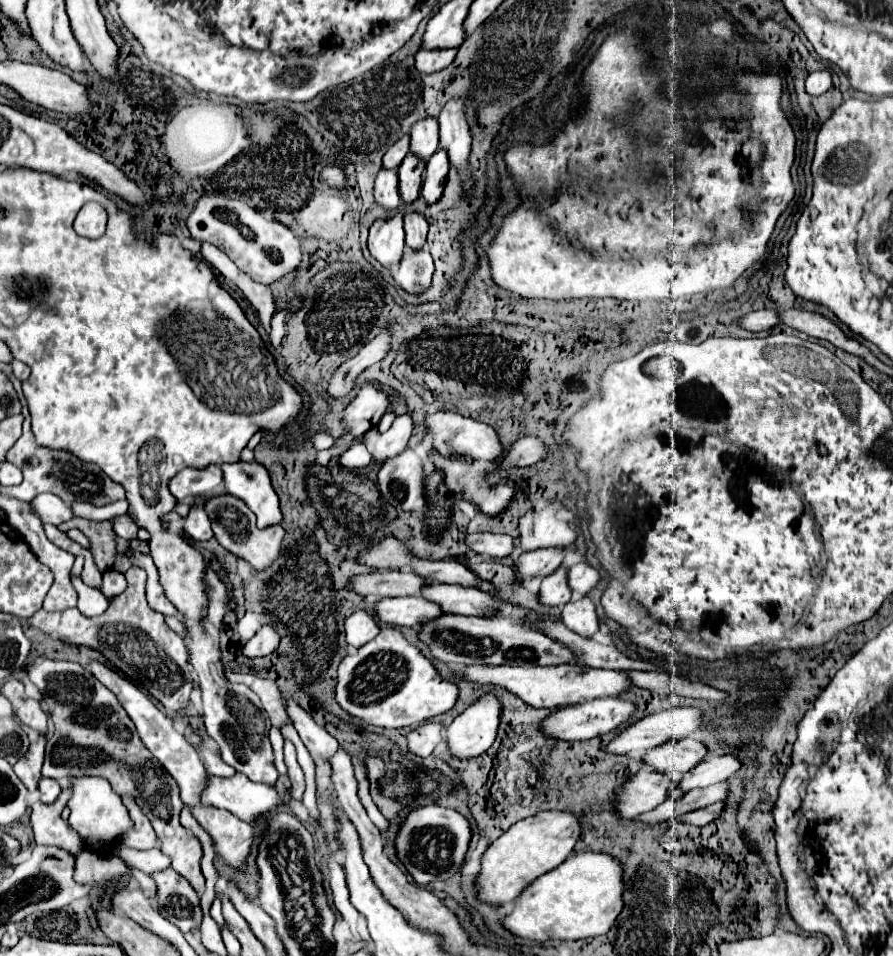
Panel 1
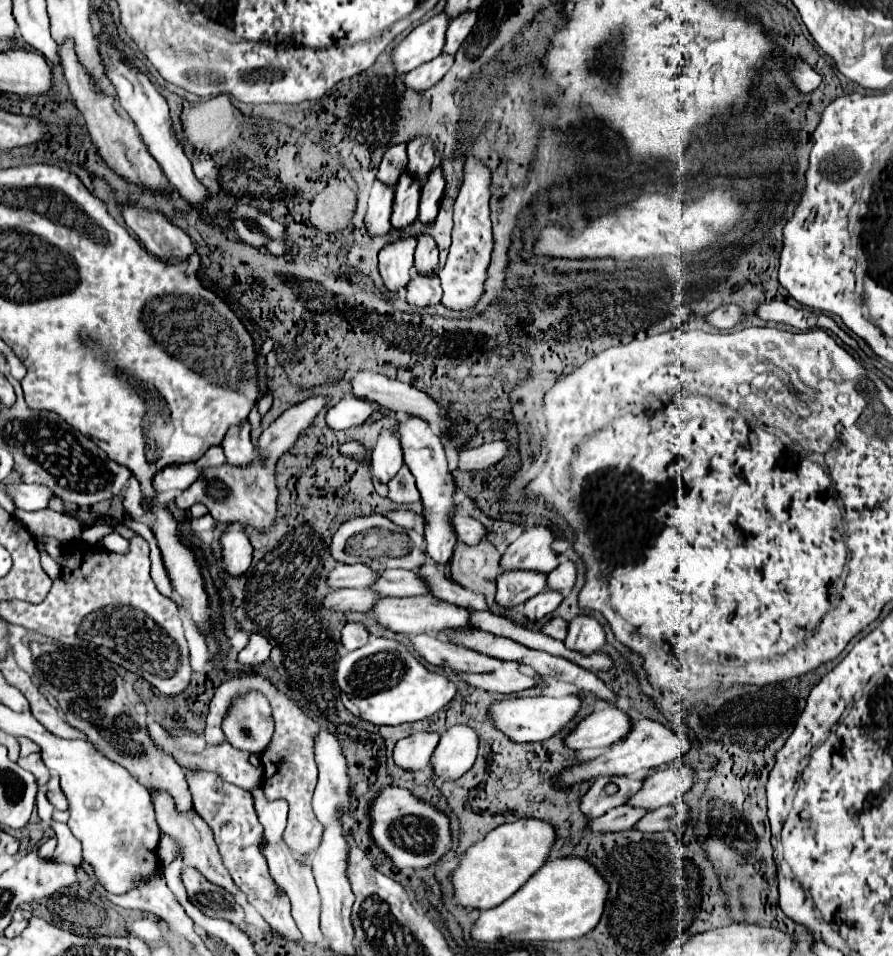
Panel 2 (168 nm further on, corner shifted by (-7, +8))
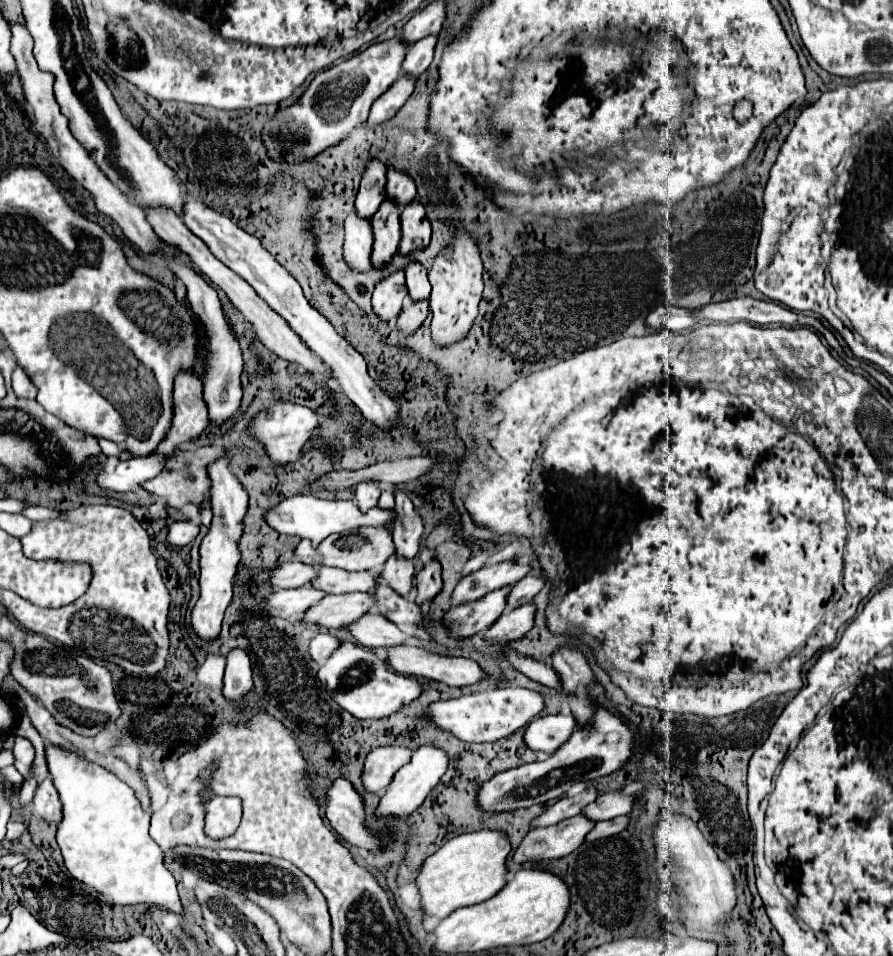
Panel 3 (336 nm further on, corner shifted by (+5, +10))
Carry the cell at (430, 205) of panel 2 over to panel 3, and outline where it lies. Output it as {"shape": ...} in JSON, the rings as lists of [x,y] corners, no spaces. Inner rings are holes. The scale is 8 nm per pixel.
{"shape":[[[414,201],[404,207],[400,213],[402,225],[402,241],[400,241],[400,255],[406,257],[418,249],[424,249],[430,243],[430,221],[426,219],[424,205]]]}

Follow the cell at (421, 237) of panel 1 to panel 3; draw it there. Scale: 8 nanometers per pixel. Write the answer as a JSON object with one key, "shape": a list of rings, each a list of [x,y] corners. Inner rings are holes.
{"shape":[[[408,263],[406,267],[406,285],[412,301],[422,301],[430,297],[428,271],[420,263]]]}

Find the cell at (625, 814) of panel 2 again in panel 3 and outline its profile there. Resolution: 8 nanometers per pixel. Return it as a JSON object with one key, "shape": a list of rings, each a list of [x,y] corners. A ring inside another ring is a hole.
{"shape":[[[576,815],[544,829],[532,829],[520,841],[512,859],[514,863],[526,863],[566,857],[584,843],[584,837],[592,827],[594,823],[590,819]]]}

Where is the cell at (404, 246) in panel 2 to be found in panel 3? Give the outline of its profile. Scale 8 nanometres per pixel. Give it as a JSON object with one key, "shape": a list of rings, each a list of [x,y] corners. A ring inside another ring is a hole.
{"shape":[[[396,271],[380,281],[372,295],[372,309],[380,321],[394,321],[400,315],[402,301],[408,295],[404,271]]]}

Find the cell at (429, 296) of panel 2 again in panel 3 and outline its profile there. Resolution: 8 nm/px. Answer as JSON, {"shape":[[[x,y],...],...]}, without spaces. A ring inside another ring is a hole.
{"shape":[[[406,299],[404,309],[402,309],[402,313],[396,321],[396,327],[402,335],[412,335],[412,333],[418,331],[418,327],[426,319],[426,315],[428,315],[428,301],[412,303],[410,299]]]}

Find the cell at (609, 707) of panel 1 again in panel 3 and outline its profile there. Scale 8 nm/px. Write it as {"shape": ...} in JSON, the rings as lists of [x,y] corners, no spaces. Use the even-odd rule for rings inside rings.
{"shape":[[[496,687],[478,695],[462,695],[448,701],[436,701],[426,707],[426,717],[438,727],[468,743],[498,741],[524,727],[528,721],[540,715],[544,707],[542,695],[520,687]]]}

